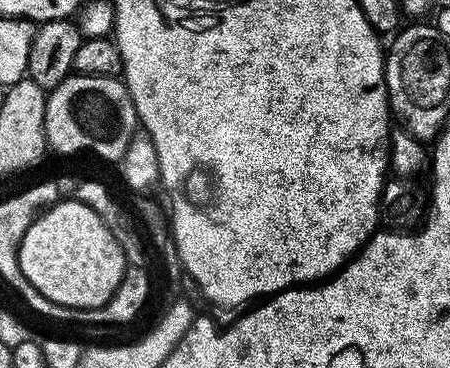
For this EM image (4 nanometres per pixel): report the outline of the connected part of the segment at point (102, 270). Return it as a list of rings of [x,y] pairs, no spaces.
[[[63,201],[43,213],[34,222],[32,229],[28,229],[20,249],[20,269],[24,269],[24,277],[28,277],[28,281],[32,281],[32,285],[36,285],[36,289],[40,289],[40,293],[44,293],[48,301],[61,307],[74,308],[78,313],[99,311],[113,295],[121,292],[122,279],[126,275],[126,252],[120,241],[118,244],[116,236],[118,235],[88,204]]]

